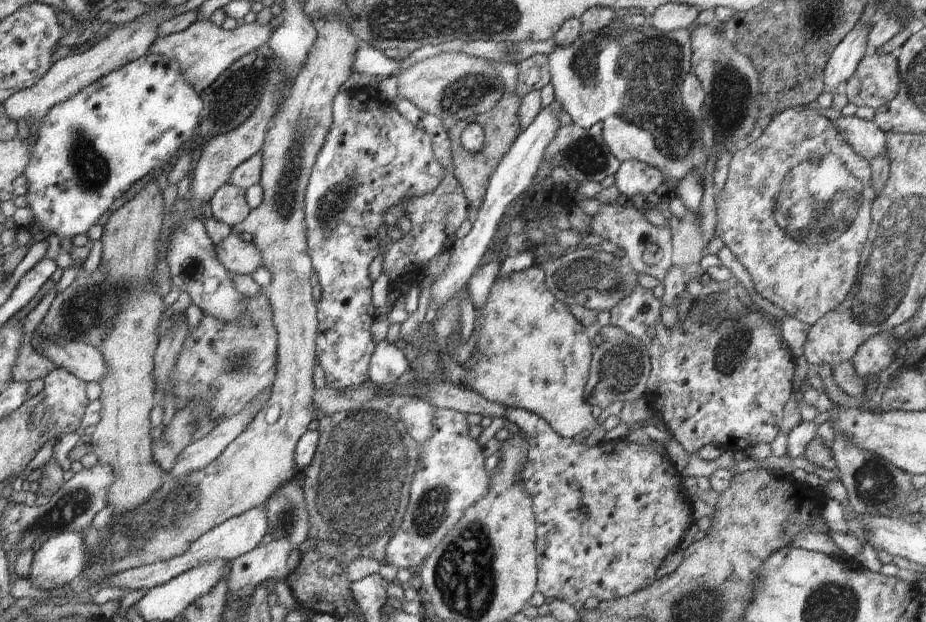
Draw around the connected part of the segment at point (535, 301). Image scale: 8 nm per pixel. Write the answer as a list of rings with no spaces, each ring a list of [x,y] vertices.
[[[528,259],[527,266],[520,272],[494,280],[481,317],[476,320],[475,331],[479,339],[472,357],[476,357],[477,362],[467,370],[464,386],[489,402],[542,416],[559,436],[573,439],[577,434],[585,435],[597,421],[585,397],[592,362],[591,342],[585,329],[567,306],[548,291],[544,270]]]

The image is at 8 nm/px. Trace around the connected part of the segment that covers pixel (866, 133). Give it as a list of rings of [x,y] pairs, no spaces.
[[[840,116],[836,120],[832,120],[834,128],[842,134],[844,140],[848,140],[848,144],[854,148],[854,152],[860,154],[862,158],[869,162],[876,158],[876,156],[883,156],[884,158],[890,159],[890,156],[886,156],[886,132],[880,130],[873,121],[861,120],[858,116],[846,117]]]

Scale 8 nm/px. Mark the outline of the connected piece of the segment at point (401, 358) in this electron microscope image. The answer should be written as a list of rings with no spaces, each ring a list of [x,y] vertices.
[[[382,341],[375,346],[375,352],[369,363],[369,378],[376,386],[386,386],[402,380],[406,374],[403,364],[406,363],[407,350],[407,347],[402,344],[388,343],[387,341]]]

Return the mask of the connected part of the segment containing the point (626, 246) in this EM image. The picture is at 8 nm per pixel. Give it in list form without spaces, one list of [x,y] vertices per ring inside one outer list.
[[[624,199],[611,204],[602,204],[600,210],[592,216],[590,233],[602,236],[611,243],[616,244],[626,253],[625,258],[639,275],[650,275],[659,283],[663,284],[668,270],[672,268],[672,240],[673,225],[653,226],[646,220],[640,206]]]

